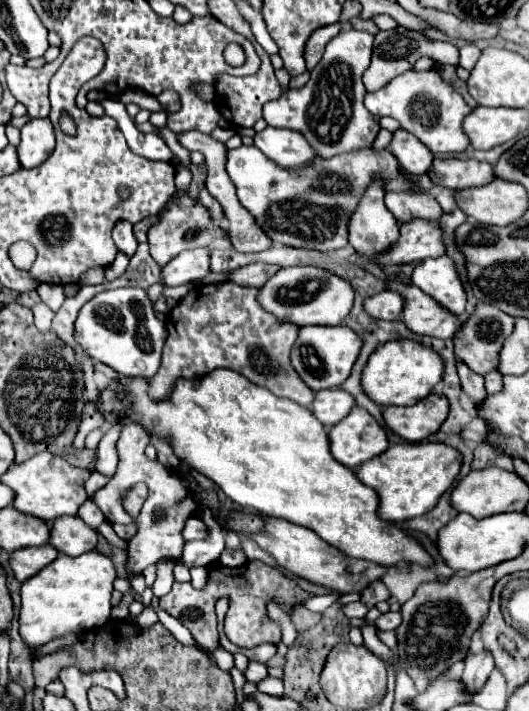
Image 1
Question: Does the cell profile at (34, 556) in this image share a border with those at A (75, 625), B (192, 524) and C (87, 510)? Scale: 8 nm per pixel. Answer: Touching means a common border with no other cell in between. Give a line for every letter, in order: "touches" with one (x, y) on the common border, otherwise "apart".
A: touches (42, 568)
B: apart
C: apart

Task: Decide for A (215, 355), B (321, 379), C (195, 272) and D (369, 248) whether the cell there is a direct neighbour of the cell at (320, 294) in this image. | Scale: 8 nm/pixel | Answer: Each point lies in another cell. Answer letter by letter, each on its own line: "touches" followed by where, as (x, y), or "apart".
A: touches (272, 314)
B: touches (320, 325)
C: apart
D: apart

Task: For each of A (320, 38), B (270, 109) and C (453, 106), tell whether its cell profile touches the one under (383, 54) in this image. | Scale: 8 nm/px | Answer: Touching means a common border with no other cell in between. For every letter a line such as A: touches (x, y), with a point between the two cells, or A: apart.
A: apart
B: touches (368, 66)
C: touches (389, 81)

